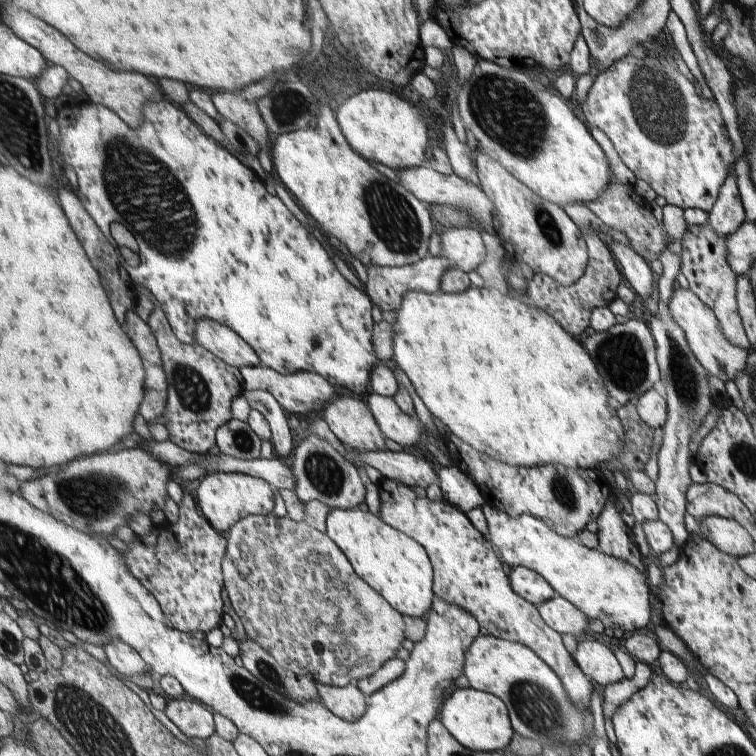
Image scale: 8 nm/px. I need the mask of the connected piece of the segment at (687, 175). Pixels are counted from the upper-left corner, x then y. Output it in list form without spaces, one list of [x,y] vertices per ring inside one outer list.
[[[649,51],[644,58],[638,58],[638,56],[628,54],[621,59],[618,59],[614,64],[611,64],[608,69],[602,71],[597,76],[586,95],[585,101],[581,102],[581,106],[582,112],[584,112],[584,118],[586,118],[586,124],[589,124],[590,127],[595,126],[601,131],[604,131],[604,134],[606,134],[612,141],[612,144],[614,144],[616,152],[620,155],[622,162],[630,168],[637,178],[641,178],[648,182],[655,190],[657,196],[664,196],[668,205],[676,205],[683,209],[701,208],[708,213],[716,206],[716,199],[718,198],[722,183],[729,174],[734,174],[733,166],[739,158],[737,158],[733,151],[732,139],[725,132],[725,122],[722,118],[718,103],[715,100],[698,95],[693,83],[678,69],[670,52],[666,52],[666,54],[662,54],[660,57]]]

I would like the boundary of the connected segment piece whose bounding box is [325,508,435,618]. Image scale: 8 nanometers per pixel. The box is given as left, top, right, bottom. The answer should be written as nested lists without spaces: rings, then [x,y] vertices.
[[[354,508],[334,509],[325,520],[325,532],[349,557],[353,569],[403,615],[425,618],[434,600],[434,570],[428,551],[412,537],[391,527],[385,519]]]

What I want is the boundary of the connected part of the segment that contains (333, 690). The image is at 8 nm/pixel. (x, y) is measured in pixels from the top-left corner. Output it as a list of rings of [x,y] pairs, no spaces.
[[[317,683],[317,686],[323,705],[341,719],[357,721],[367,713],[368,698],[357,685],[335,687]]]

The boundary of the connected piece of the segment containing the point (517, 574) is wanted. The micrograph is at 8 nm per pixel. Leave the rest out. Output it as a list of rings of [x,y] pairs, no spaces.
[[[515,566],[511,568],[509,581],[512,587],[523,599],[528,602],[542,604],[558,594],[546,579],[530,567]]]

